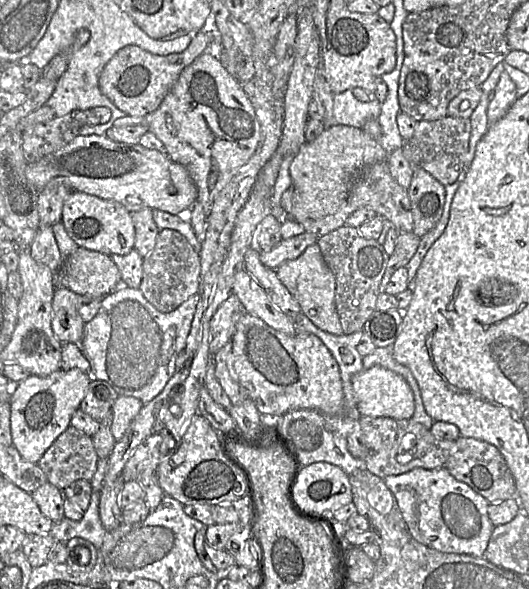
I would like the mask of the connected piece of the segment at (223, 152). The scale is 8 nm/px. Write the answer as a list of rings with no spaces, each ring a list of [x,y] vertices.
[[[204,53],[184,69],[157,110],[145,116],[124,116],[112,127],[145,125],[162,143],[168,157],[184,166],[198,190],[197,200],[186,214],[196,236],[202,243],[214,200],[235,174],[250,160],[261,140],[261,128],[255,110],[238,81],[227,71],[220,59]]]

